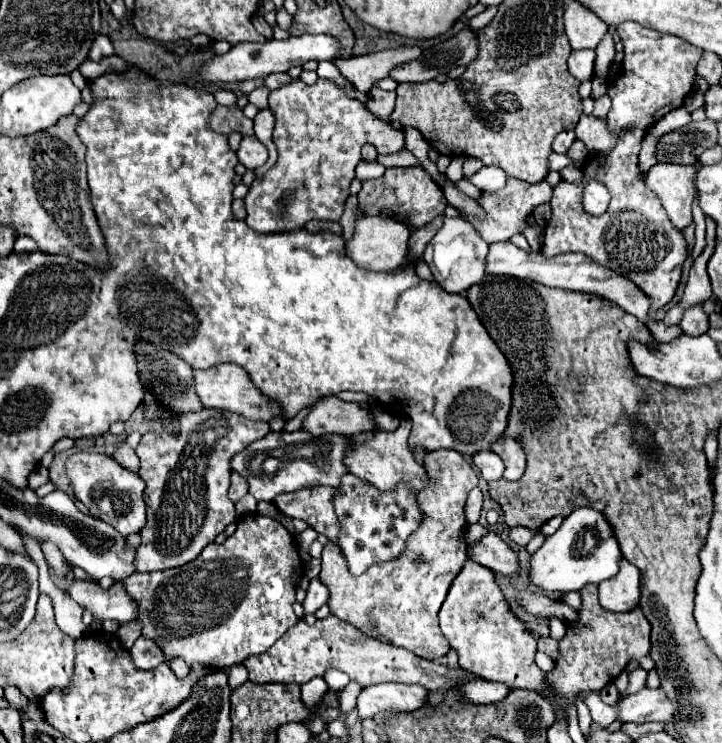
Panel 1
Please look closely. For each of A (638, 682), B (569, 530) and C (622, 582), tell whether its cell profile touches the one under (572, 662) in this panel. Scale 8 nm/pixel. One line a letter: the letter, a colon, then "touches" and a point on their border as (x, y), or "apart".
A: touches (642, 668)
B: touches (587, 584)
C: touches (609, 610)

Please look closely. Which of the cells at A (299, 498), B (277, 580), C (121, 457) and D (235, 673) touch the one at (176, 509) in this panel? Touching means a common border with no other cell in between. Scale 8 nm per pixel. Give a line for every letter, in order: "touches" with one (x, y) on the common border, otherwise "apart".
A: apart
B: touches (175, 566)
C: touches (138, 460)
D: apart

